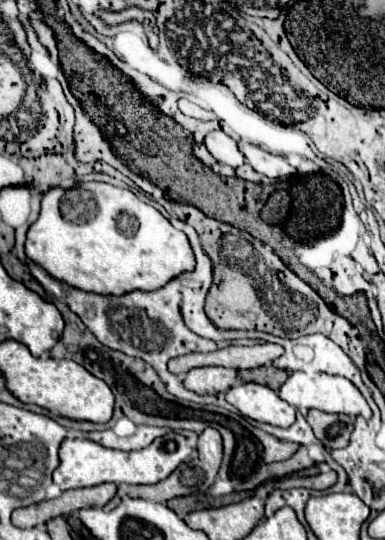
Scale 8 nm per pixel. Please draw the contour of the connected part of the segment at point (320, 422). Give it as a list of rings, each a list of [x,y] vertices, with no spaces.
[[[310,410],[306,414],[306,422],[312,426],[316,438],[324,444],[324,448],[346,448],[352,434],[352,422],[346,414],[328,414],[322,410]]]

